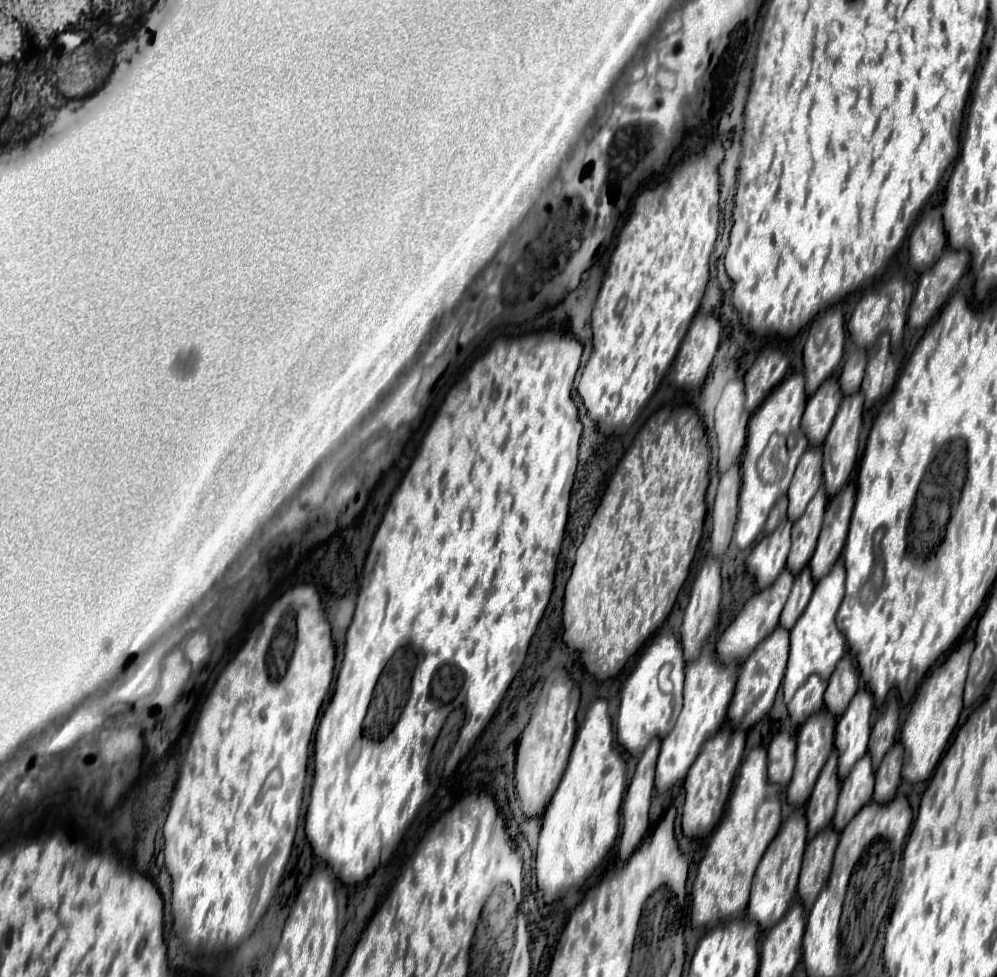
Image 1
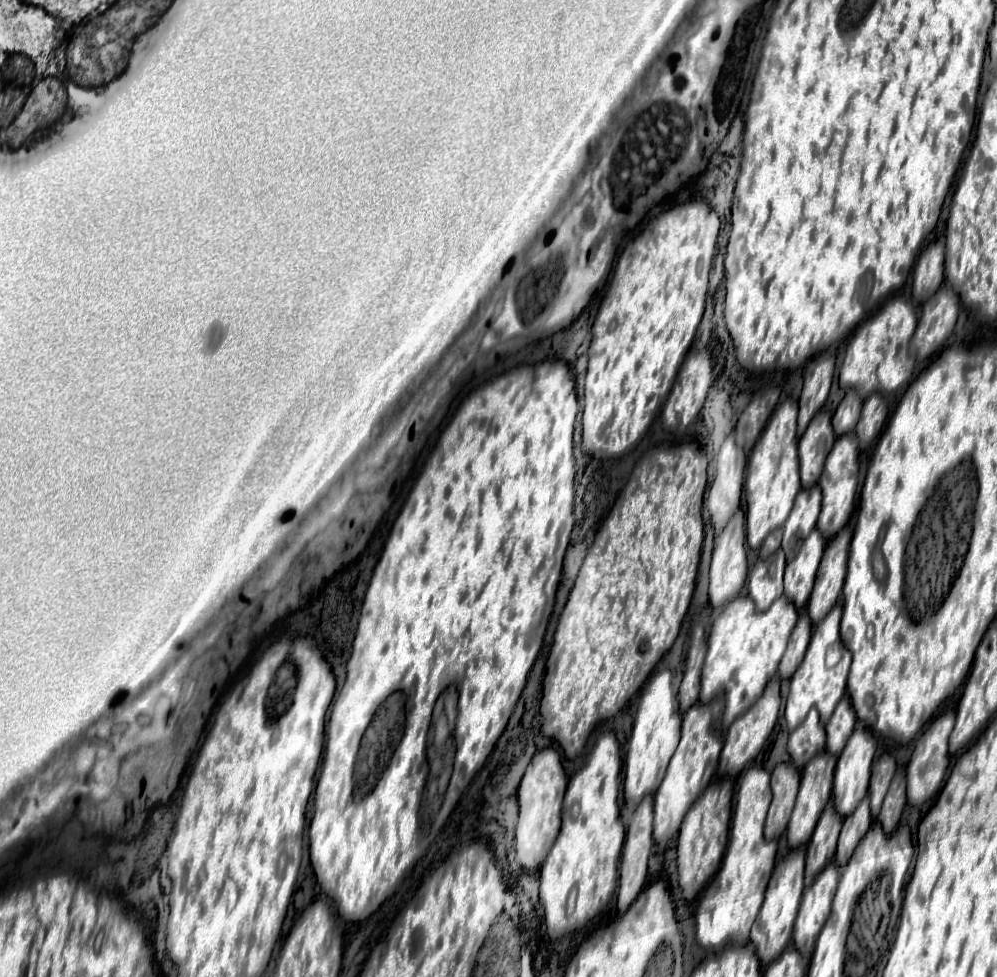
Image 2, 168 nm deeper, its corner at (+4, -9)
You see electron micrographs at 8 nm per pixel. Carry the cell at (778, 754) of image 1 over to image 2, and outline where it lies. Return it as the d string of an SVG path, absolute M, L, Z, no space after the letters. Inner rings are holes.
M781 763L771 775L771 789L773 789L773 803L767 815L765 833L767 839L779 839L779 835L787 829L787 821L791 817L791 809L795 805L795 797L799 791L801 773L795 765Z

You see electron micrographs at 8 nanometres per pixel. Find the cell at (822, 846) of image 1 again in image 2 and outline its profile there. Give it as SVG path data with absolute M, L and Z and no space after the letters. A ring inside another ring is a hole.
M831 863L803 893L799 915L795 921L793 947L799 949L805 959L811 959L811 953L815 949L815 937L819 937L819 929L823 929L831 913L831 901L837 889L837 881L839 869L835 863Z

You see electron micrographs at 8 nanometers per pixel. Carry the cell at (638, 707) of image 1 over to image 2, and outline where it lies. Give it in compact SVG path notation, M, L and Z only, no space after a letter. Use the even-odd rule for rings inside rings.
M655 669L647 685L641 689L641 695L637 701L637 715L635 715L635 725L631 731L629 751L625 761L625 795L623 797L631 811L643 801L643 797L657 793L665 777L667 765L677 749L679 733L681 733L681 717L677 715L675 675L667 669Z

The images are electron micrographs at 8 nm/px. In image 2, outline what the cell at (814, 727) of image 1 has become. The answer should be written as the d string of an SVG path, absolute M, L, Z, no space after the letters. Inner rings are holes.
M827 751L819 753L801 773L801 787L797 803L789 821L787 839L791 849L807 845L811 839L811 829L819 821L819 813L827 807L833 789L833 771L837 757L831 757Z

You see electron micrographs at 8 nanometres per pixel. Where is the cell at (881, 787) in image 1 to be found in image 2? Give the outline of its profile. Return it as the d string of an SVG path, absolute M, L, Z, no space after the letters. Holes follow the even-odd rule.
M897 771L893 777L893 783L889 787L889 793L883 801L881 815L879 815L879 823L887 835L891 835L897 829L905 801L907 801L907 797L905 797L905 773Z

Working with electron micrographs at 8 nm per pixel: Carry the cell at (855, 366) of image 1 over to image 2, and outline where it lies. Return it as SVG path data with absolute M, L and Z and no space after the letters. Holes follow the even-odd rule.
M849 389L845 399L841 401L841 405L837 407L837 411L833 415L835 433L839 437L847 435L847 433L853 433L855 425L857 425L857 419L859 419L859 413L861 413L861 399L853 389Z

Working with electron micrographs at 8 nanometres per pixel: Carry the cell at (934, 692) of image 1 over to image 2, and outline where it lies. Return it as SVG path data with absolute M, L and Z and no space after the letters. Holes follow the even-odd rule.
M953 711L937 715L929 723L925 733L915 741L915 749L913 749L911 761L907 765L907 803L909 805L913 805L913 807L923 805L927 799L931 799L939 791L943 777L945 777L945 771L949 767L947 745L949 745L949 735L951 735L953 725L955 725L955 713Z

